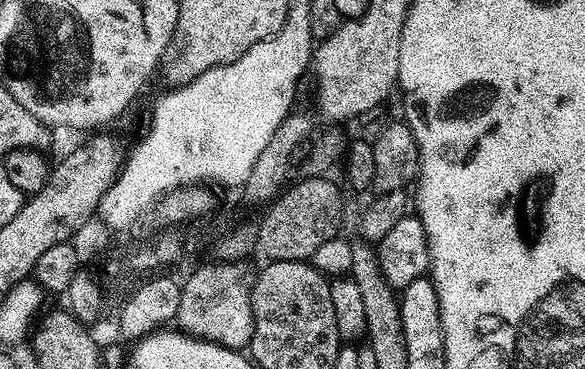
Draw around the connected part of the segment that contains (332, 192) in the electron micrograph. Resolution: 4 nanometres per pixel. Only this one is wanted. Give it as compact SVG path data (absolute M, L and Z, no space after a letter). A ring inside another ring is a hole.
M329 177L304 179L287 185L265 207L262 227L256 234L256 246L271 262L304 262L313 259L316 248L339 233L343 199Z

